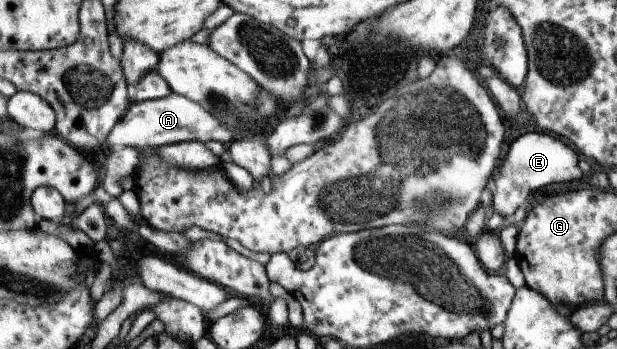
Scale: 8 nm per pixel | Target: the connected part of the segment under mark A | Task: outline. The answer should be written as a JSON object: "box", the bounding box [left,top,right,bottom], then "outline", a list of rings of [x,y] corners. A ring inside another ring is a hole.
{"box":[105,93,234,150],"outline":[[[173,93],[169,98],[133,102],[125,117],[105,140],[105,144],[112,149],[131,146],[146,150],[189,141],[219,141],[230,145],[234,140],[233,126],[227,126],[221,118],[211,116],[211,112],[205,110],[201,104],[185,98],[182,94]]]}

